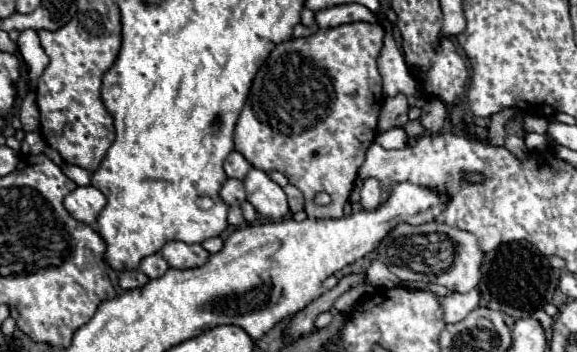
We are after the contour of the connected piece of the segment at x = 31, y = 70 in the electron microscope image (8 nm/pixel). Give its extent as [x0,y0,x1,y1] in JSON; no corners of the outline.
[17,30,49,90]

